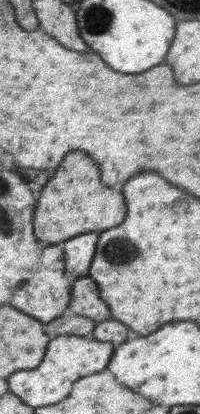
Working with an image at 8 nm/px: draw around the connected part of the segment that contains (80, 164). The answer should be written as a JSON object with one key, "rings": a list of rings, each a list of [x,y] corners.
{"rings":[[[70,152],[58,166],[54,178],[41,190],[34,210],[34,234],[40,243],[56,245],[86,232],[104,232],[126,218],[124,196],[102,186],[100,166],[86,152]]]}

